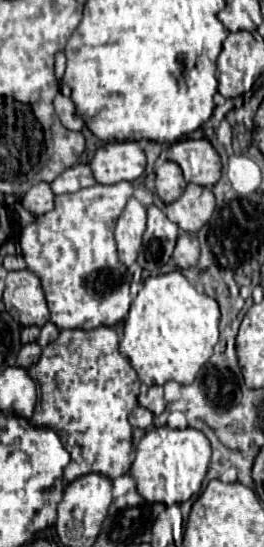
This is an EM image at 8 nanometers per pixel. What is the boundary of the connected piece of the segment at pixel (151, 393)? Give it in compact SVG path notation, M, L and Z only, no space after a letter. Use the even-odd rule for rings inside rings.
M149 386L141 396L139 404L147 410L151 410L155 416L163 414L165 410L165 400L163 400L163 386Z

